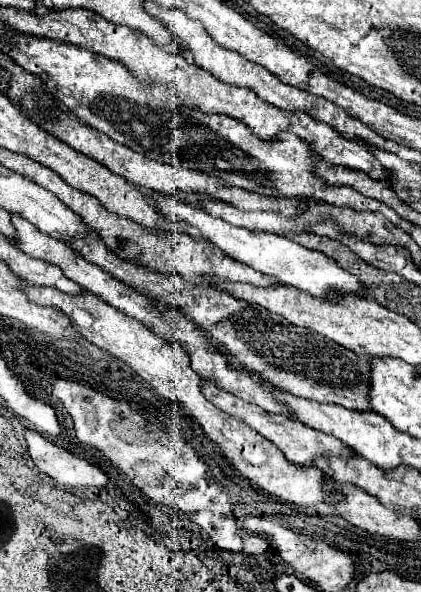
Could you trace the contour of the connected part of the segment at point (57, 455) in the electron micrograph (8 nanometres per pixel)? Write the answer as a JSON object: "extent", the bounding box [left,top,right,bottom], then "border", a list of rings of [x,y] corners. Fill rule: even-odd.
{"extent":[26,430,106,486],"border":[[[26,430],[28,452],[34,464],[52,480],[64,486],[106,486],[106,474],[92,462],[74,456],[40,436],[36,430]]]}

